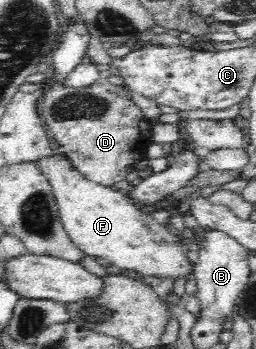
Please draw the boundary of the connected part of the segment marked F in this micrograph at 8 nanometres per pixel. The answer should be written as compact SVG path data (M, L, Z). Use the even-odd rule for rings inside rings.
M64 154L39 157L35 165L52 187L67 235L83 254L102 256L110 264L132 274L138 272L143 276L169 277L173 280L190 277L193 265L186 257L186 249L164 225L134 206L127 193L88 180L74 169Z

